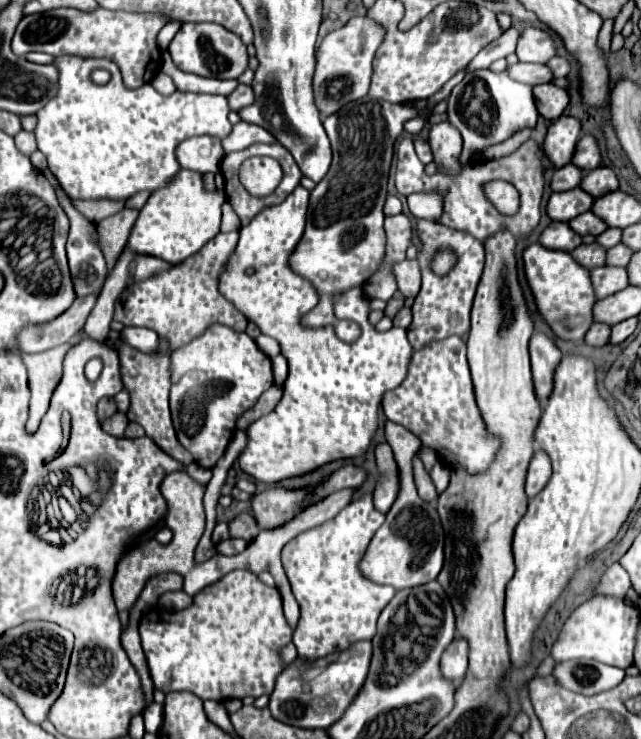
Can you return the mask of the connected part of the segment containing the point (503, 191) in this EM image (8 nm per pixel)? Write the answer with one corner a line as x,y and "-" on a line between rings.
488,181
486,185
482,185
484,195
488,197
488,201
502,213
502,215
516,215
518,213
518,191
514,185
506,183
506,181

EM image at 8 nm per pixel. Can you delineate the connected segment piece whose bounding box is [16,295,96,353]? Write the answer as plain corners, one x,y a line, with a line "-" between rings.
78,297
74,303
56,319
40,325
26,325
22,333
18,333
18,347
26,353
40,353
50,347
74,341
82,331
86,317
96,305
96,297

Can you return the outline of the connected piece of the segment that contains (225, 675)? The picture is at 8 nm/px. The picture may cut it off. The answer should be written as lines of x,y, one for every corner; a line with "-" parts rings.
234,569
210,587
198,591
190,607
174,613
150,611
140,621
140,637
156,689
164,693
190,691
202,701
224,701
232,697
270,695
274,691
276,677
284,671
280,649
292,641
292,629
284,619
278,589
264,585
258,575
246,569

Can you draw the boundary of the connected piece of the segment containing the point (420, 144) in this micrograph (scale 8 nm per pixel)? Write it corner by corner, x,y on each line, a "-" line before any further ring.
414,137
414,145
416,145
416,153
418,153
418,159
428,165
432,161
432,151
430,151
430,145
428,141
420,139
420,137

